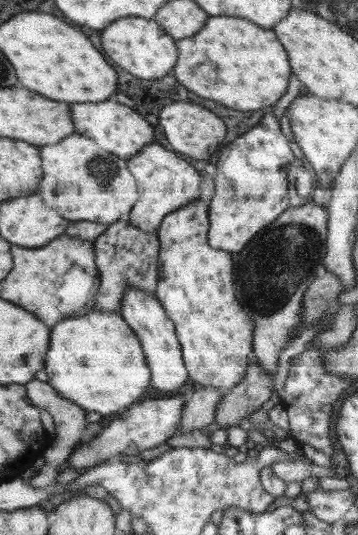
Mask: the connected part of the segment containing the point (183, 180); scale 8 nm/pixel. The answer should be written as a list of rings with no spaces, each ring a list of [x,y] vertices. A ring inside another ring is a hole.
[[[147,144],[145,148],[132,159],[127,160],[129,171],[137,179],[137,189],[140,190],[140,200],[134,205],[128,218],[130,225],[137,226],[142,231],[153,233],[161,227],[162,220],[170,216],[170,212],[178,211],[200,196],[200,176],[186,160],[178,158],[174,152],[166,150],[158,144]]]

